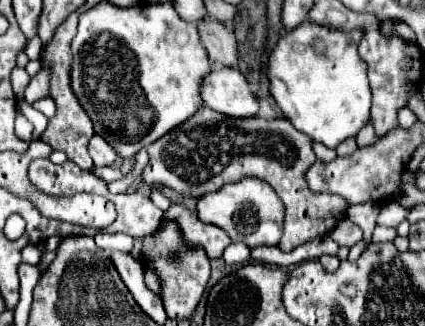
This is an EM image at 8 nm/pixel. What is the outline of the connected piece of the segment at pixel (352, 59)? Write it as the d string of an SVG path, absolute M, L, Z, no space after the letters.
M304 21L282 37L268 61L270 93L290 123L312 141L336 149L342 141L356 137L370 121L370 85L366 63L358 55L362 31L338 31Z

